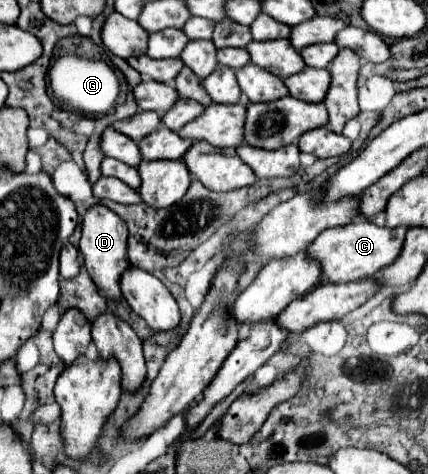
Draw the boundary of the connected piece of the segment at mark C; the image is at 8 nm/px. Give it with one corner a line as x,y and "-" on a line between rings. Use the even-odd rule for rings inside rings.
355,220
347,226
335,226
321,232
303,252
321,266
321,280
331,284
359,282
363,278
373,278
381,268
389,266
401,252
405,240
403,228
377,228
373,222

